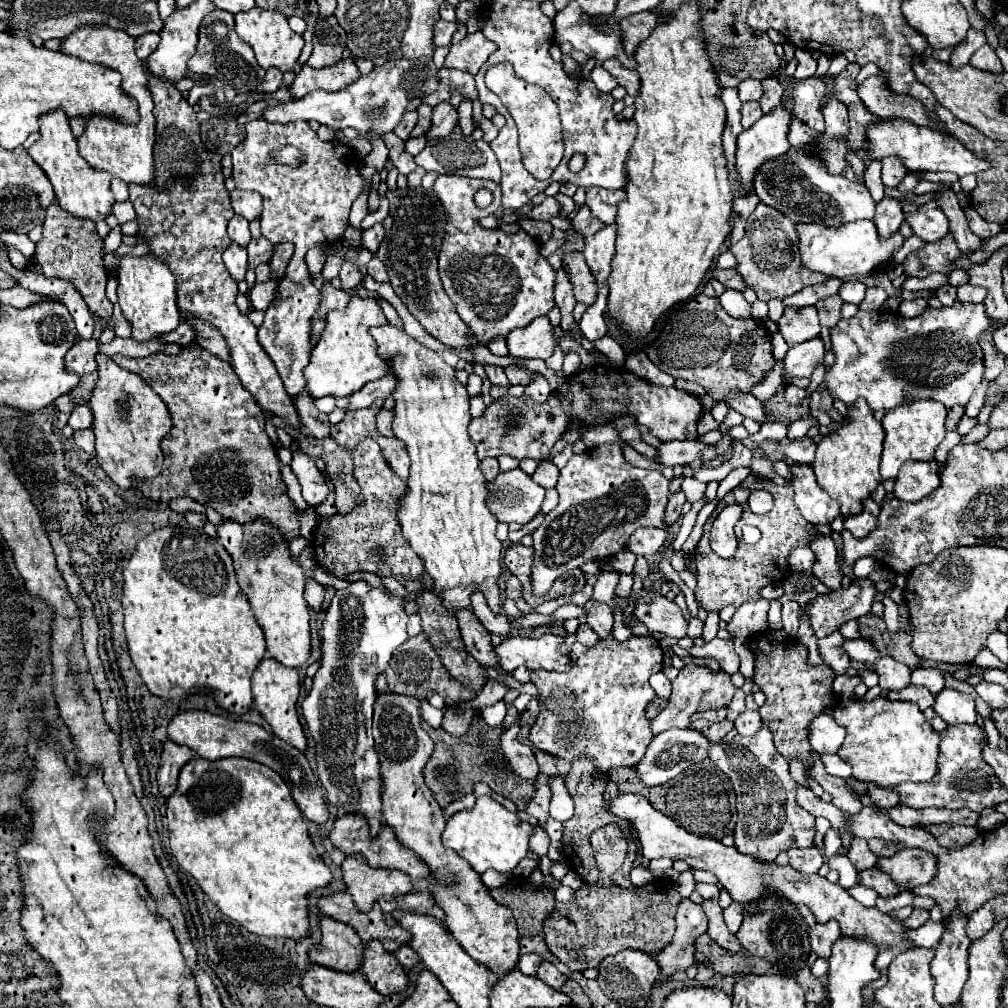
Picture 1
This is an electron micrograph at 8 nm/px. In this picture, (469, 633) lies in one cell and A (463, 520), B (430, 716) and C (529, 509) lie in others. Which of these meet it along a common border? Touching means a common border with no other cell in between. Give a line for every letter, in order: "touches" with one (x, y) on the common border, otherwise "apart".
A: touches (463, 609)
B: apart
C: apart

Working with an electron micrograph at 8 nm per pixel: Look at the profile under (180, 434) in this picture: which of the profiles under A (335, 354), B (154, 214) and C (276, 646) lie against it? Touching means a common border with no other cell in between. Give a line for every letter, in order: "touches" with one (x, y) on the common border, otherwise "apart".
A: apart
B: touches (246, 388)
C: touches (260, 519)

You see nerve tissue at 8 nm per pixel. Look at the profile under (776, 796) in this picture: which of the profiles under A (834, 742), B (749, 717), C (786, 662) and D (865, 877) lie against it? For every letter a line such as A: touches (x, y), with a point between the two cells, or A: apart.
A: apart
B: touches (750, 736)
C: touches (774, 744)
D: apart

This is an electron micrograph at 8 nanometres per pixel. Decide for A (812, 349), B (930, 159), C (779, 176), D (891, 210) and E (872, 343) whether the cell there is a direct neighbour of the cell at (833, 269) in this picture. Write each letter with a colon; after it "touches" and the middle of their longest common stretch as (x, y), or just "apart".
A: apart
B: apart
C: touches (835, 225)
D: touches (879, 234)
E: apart

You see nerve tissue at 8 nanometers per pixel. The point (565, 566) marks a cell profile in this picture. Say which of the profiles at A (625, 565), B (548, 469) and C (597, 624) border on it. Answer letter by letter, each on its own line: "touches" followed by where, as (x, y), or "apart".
A: touches (616, 554)
B: touches (557, 479)
C: apart

